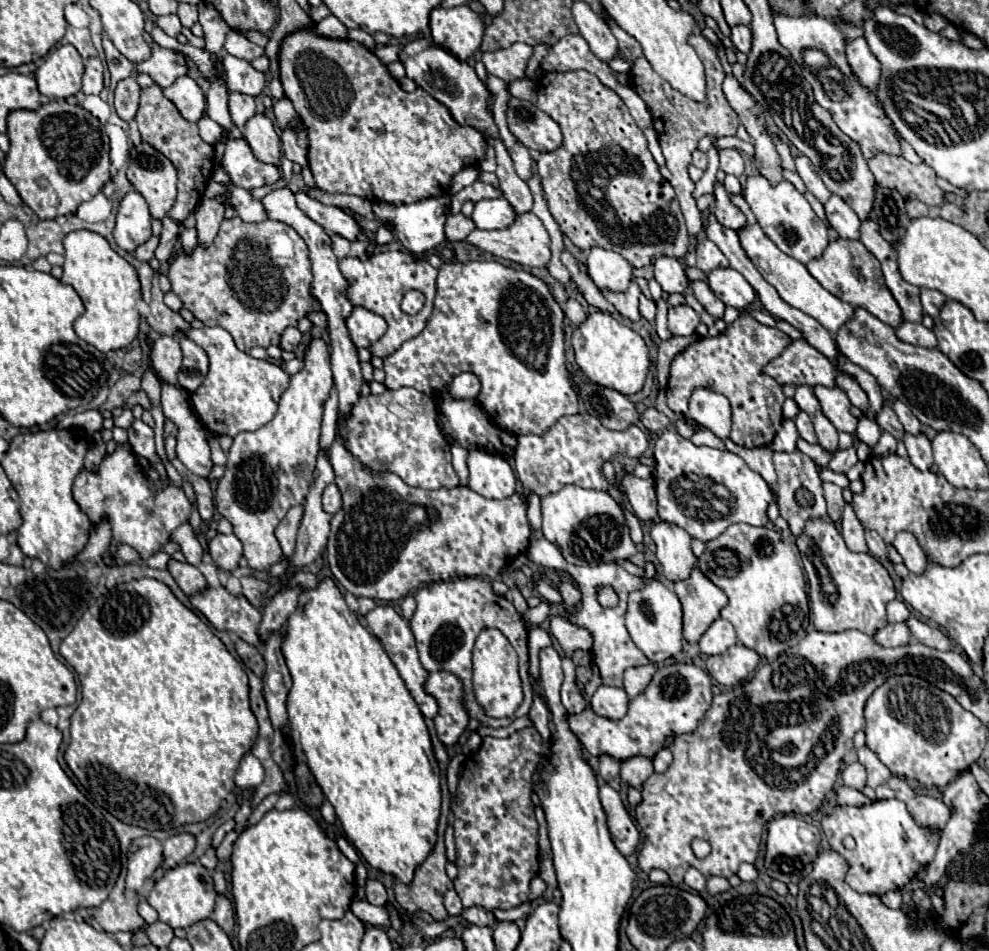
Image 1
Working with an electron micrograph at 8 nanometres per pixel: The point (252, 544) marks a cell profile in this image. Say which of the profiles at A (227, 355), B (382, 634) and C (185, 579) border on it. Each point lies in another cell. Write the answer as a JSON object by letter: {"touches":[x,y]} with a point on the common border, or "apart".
{"A":{"touches":[273,414]},"B":"apart","C":"apart"}

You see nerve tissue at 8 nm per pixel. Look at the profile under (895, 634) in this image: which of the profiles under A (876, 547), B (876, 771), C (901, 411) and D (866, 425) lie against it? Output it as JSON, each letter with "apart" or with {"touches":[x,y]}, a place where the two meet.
{"A":"apart","B":"apart","C":"apart","D":"apart"}

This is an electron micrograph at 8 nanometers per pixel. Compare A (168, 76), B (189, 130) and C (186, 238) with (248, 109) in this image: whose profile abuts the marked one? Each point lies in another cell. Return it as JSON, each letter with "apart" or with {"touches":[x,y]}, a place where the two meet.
{"A":"apart","B":"apart","C":"apart"}

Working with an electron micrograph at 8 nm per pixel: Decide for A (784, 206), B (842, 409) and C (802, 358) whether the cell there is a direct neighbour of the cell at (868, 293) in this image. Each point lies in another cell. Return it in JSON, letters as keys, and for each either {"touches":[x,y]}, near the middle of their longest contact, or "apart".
{"A":{"touches":[818,255]},"B":"apart","C":"apart"}

